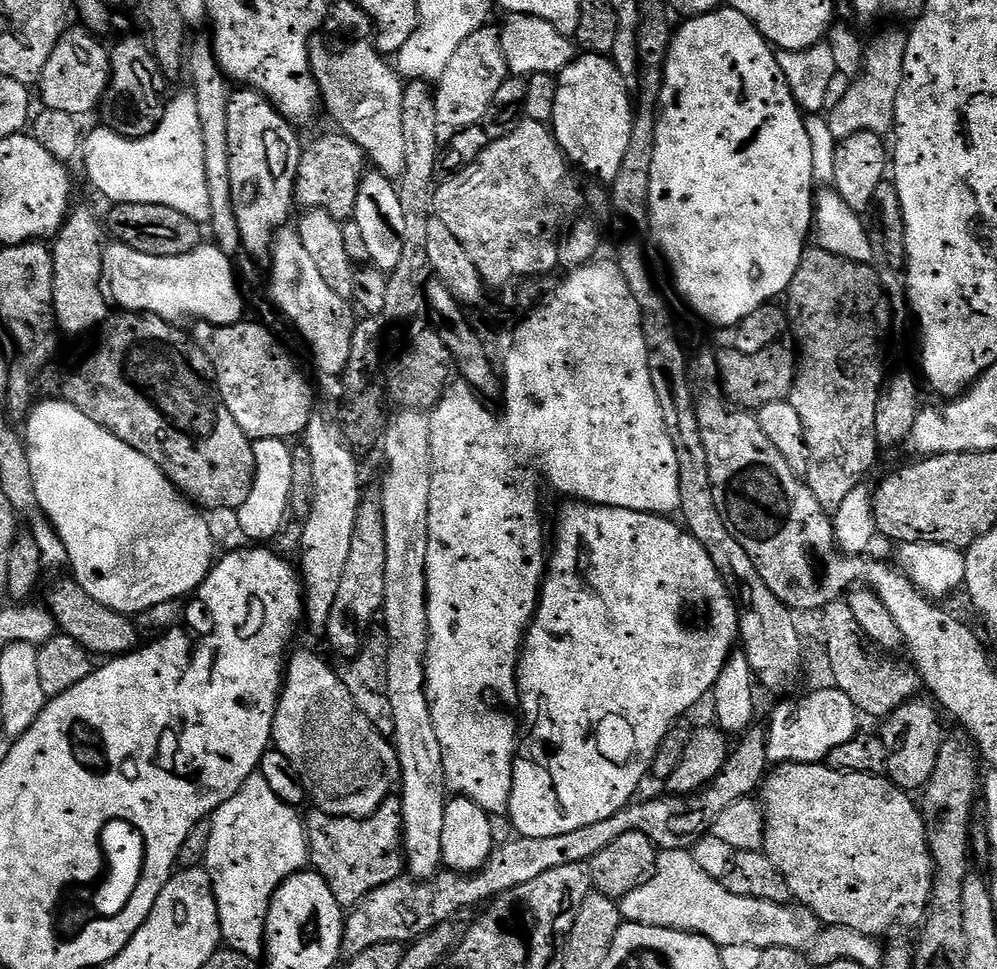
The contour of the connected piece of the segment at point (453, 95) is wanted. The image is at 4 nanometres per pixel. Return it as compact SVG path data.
M492 27L474 30L474 34L458 46L454 58L446 62L442 78L435 81L438 139L442 142L454 138L454 134L466 130L471 124L480 124L493 111L492 103L494 94L498 94L498 86L509 79L508 63L500 45L500 28Z

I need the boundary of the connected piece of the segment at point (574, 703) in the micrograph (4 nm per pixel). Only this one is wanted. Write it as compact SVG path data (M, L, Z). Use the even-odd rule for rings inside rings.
M568 502L565 504L568 505L561 510L560 521L556 524L556 541L553 544L551 541L550 544L550 555L546 560L544 583L540 586L540 598L536 606L536 614L532 617L532 622L528 625L528 630L524 634L524 647L520 649L520 667L516 670L516 679L523 685L519 689L518 708L524 711L524 716L528 719L528 724L532 727L533 734L536 735L536 741L532 744L532 756L520 754L517 755L516 761L514 762L507 819L509 821L512 820L513 826L517 828L515 831L526 838L554 838L557 834L570 834L570 830L579 830L581 826L594 826L594 822L602 822L606 818L610 818L610 814L618 814L618 810L622 810L627 804L633 803L634 797L637 795L635 792L639 790L640 783L644 780L644 775L646 777L649 775L652 763L654 762L654 754L658 750L662 738L666 738L666 730L670 730L670 726L674 721L687 717L689 715L688 711L703 696L705 699L711 693L712 688L716 685L718 674L722 670L724 663L728 660L740 635L740 613L732 593L728 591L728 587L724 584L724 579L718 574L714 562L710 562L710 554L706 554L702 550L699 542L687 530L681 527L677 521L677 525L672 521L675 519L669 518L668 516L654 516L651 512L635 512L634 510L622 510L621 508L607 508L601 504L585 504L583 502ZM691 616L696 620L704 620L704 624L684 624Z

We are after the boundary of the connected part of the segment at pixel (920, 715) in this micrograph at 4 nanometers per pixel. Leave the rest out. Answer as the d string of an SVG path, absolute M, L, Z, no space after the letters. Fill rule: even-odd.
M913 698L898 706L883 717L881 724L884 725L878 728L878 735L882 738L888 755L886 775L909 794L919 793L928 785L930 774L934 774L934 765L938 762L940 748L946 739L937 705L927 699L920 699Z

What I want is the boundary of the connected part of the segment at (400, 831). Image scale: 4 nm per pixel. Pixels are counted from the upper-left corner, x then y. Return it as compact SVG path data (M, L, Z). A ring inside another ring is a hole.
M393 794L382 802L382 806L372 816L355 820L349 816L331 816L319 810L312 810L304 820L304 831L308 834L308 854L311 867L330 886L334 898L338 898L341 908L351 910L366 894L386 886L386 882L401 879L406 872L404 858L404 819L399 795Z

